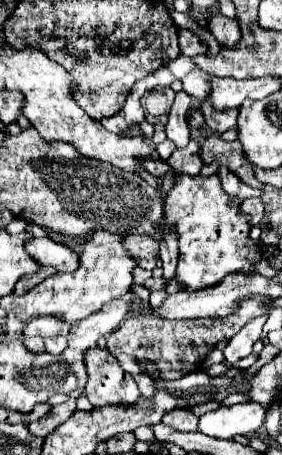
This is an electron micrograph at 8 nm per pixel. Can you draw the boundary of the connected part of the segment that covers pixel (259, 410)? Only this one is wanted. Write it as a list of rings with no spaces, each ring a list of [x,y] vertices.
[[[261,403],[221,405],[199,419],[199,431],[217,439],[233,439],[235,435],[249,435],[265,423],[265,407]]]

